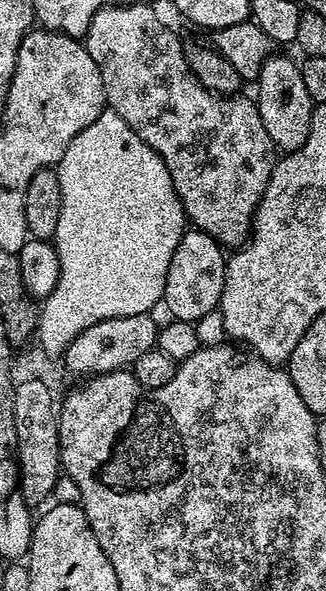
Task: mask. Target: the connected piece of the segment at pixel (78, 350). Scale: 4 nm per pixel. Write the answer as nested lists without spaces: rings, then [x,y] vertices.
[[[141,312],[135,316],[121,316],[120,318],[108,318],[101,320],[83,330],[79,336],[66,348],[64,359],[66,364],[74,372],[90,372],[86,374],[101,374],[104,372],[117,372],[129,369],[140,358],[140,354],[151,352],[158,342],[159,321],[153,320],[153,315]]]

